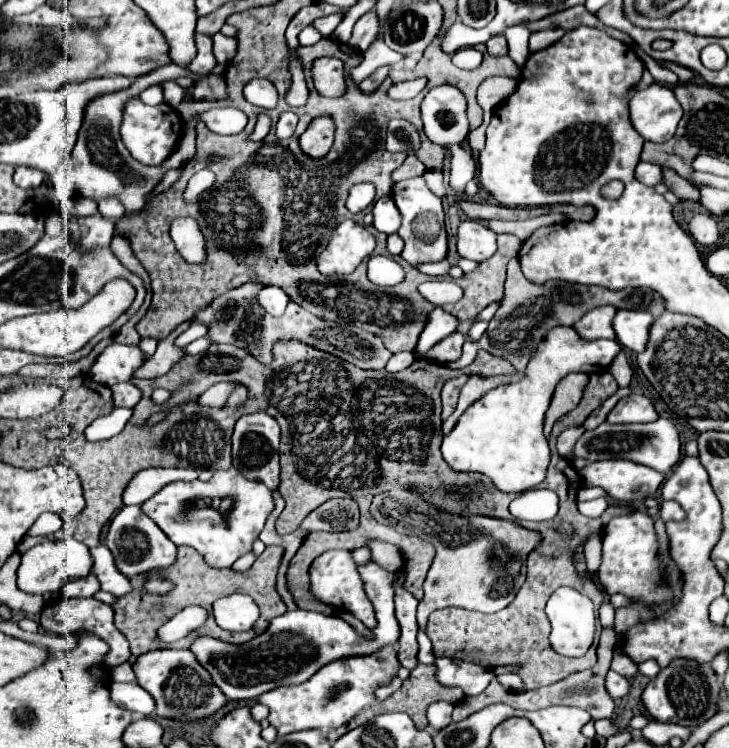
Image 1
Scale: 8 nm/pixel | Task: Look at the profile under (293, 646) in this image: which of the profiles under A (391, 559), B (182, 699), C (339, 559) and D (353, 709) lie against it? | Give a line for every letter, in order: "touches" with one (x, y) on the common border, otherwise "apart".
A: touches (382, 567)
B: touches (208, 673)
C: touches (367, 596)
D: touches (322, 668)

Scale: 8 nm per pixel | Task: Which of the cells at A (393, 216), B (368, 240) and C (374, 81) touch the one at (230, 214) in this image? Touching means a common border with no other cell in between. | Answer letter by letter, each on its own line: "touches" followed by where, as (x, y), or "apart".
A: touches (379, 231)
B: touches (325, 247)
C: touches (374, 90)

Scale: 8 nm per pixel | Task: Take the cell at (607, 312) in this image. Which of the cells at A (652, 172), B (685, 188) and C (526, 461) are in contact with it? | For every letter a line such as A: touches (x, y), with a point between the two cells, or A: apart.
A: apart
B: apart
C: touches (589, 339)

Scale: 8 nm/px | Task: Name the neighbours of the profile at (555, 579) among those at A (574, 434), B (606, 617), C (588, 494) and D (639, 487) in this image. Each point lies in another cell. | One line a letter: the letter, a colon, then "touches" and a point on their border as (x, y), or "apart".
A: touches (559, 454)
B: touches (600, 621)
C: touches (577, 493)
D: touches (581, 478)

